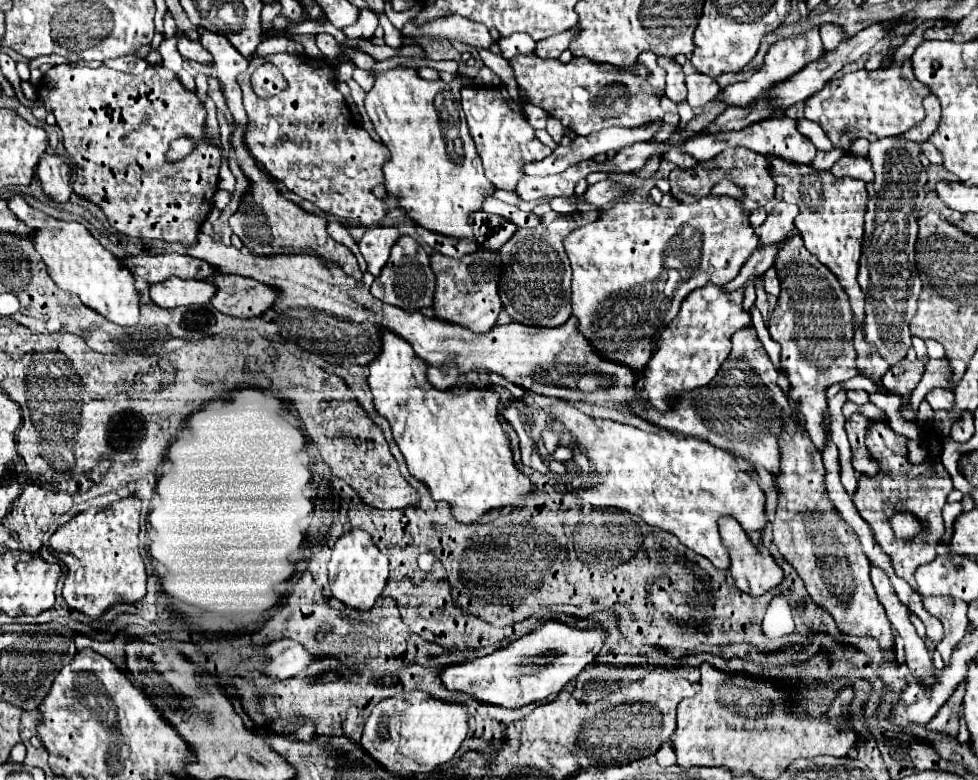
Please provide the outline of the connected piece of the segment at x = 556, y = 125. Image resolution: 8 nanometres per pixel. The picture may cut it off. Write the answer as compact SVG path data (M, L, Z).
M553 116L548 117L546 130L556 143L560 143L563 135L565 134L565 127Z

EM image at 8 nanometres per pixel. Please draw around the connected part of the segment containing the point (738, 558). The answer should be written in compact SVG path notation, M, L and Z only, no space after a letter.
M720 520L720 534L722 534L724 544L730 550L730 560L732 560L730 572L736 580L736 586L742 592L756 598L756 596L762 596L762 594L774 590L776 586L780 586L780 582L784 580L782 568L774 562L774 558L768 554L768 550L764 550L764 546L754 548L752 544L748 544L748 536L744 536L744 530L740 528L740 524L736 524L736 520Z

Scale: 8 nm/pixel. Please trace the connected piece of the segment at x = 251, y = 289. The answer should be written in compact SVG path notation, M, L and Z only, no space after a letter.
M208 276L208 284L216 286L216 294L210 304L228 316L250 318L264 314L272 300L276 300L276 292L272 288L264 288L264 284L256 284L256 280L244 280L240 276Z

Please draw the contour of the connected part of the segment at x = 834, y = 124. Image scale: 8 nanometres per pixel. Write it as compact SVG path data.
M906 58L900 66L898 62L892 62L884 70L882 68L872 72L856 70L844 74L844 82L842 76L832 78L822 88L822 92L806 100L804 118L816 122L826 132L834 148L848 152L850 144L858 138L866 138L874 142L886 136L900 136L912 126L916 126L924 118L922 100L928 94L930 90L916 80L912 72L912 62L910 58Z

